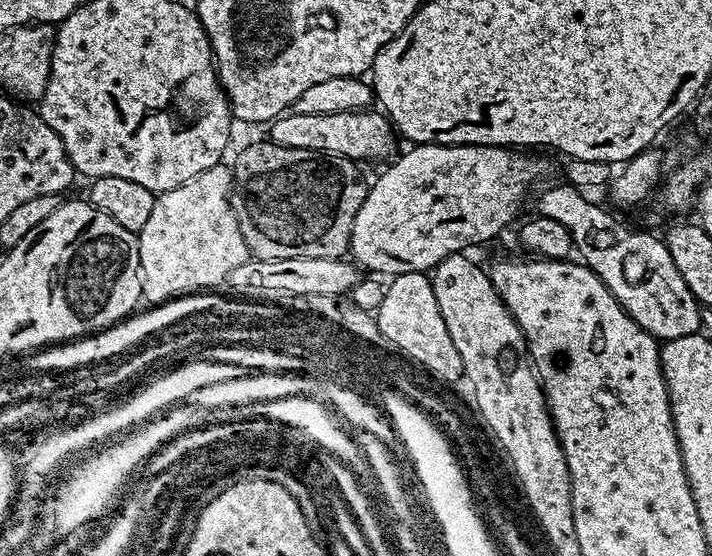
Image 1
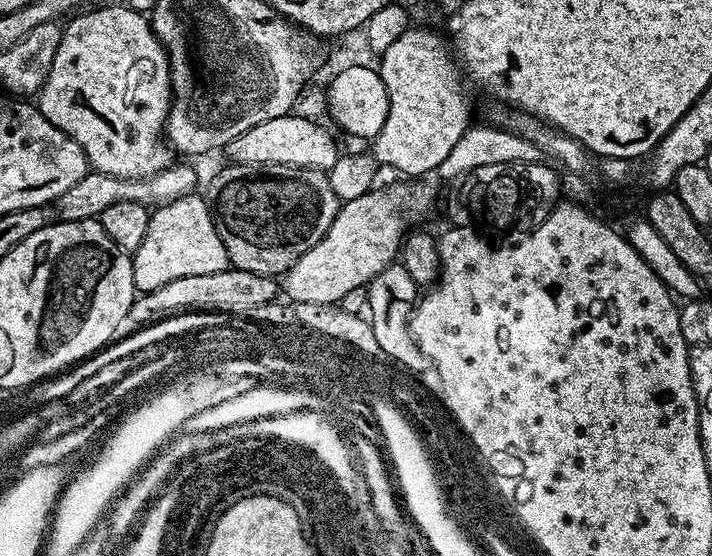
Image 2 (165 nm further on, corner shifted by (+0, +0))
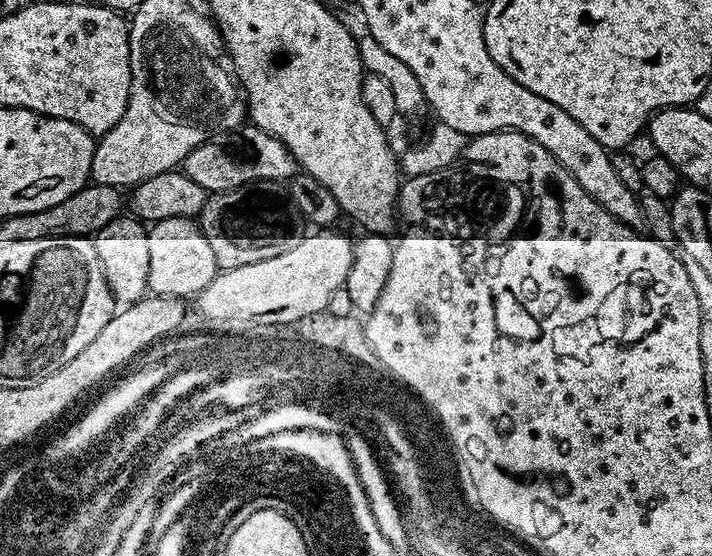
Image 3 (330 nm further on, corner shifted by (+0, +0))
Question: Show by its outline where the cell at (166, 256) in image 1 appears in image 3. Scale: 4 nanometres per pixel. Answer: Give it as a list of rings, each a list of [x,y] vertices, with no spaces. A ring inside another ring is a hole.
[[[166,218],[148,228],[150,238],[150,274],[148,292],[154,296],[169,296],[187,301],[199,296],[218,275],[214,250],[206,242],[204,231],[195,219]]]

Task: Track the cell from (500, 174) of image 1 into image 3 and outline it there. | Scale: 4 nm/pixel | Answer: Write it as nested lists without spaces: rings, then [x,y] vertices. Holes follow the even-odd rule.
[[[316,230],[313,236],[305,235],[294,246],[294,250],[286,250],[286,254],[278,254],[278,258],[266,258],[266,262],[254,262],[250,266],[223,269],[195,297],[196,308],[208,320],[216,324],[249,324],[258,323],[292,323],[298,318],[306,318],[306,314],[318,314],[327,309],[334,290],[343,288],[348,271],[352,265],[353,237],[343,236],[336,230]]]

